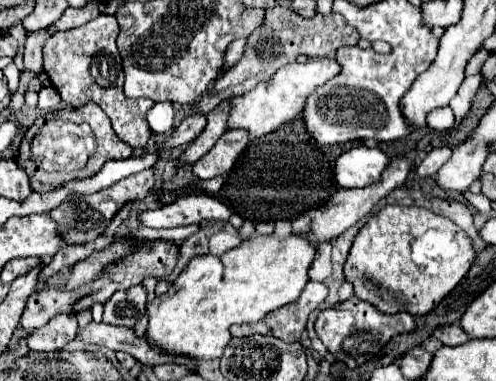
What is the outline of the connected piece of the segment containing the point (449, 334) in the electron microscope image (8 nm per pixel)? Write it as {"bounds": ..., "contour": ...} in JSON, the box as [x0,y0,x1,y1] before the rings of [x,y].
{"bounds":[433,325,469,345],"contour":[[[443,325],[443,327],[437,327],[433,331],[433,337],[439,339],[443,345],[463,345],[469,341],[469,335],[457,325]]]}

